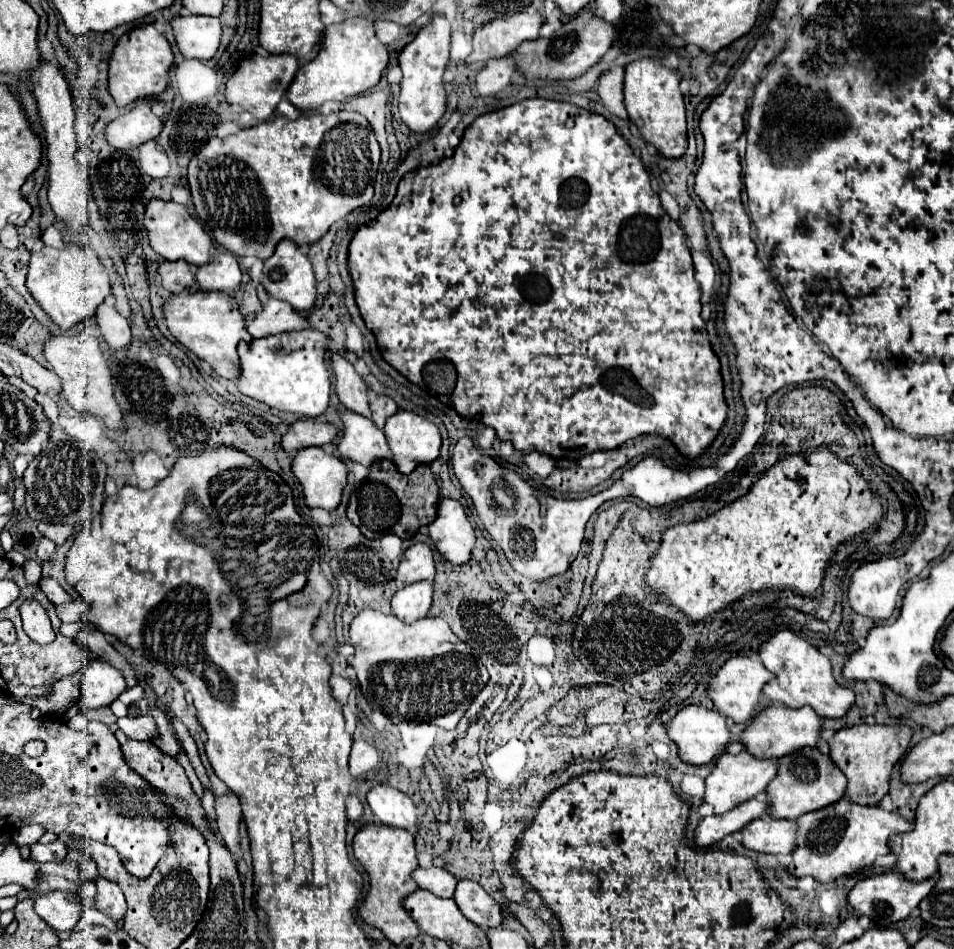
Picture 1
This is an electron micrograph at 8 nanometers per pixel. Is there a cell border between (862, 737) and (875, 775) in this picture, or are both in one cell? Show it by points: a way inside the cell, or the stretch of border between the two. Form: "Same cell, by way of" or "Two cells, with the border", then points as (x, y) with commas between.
Same cell, by way of (874, 756)

